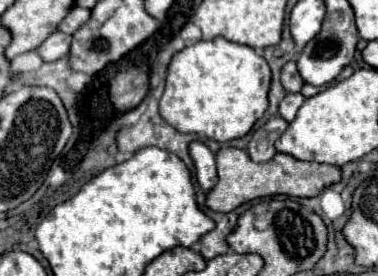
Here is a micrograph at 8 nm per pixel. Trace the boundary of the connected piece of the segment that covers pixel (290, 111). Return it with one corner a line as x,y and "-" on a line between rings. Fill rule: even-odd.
286,94
286,98
280,102
280,116
284,118
284,120
294,120
294,116
296,116
296,112
298,112
298,108
304,104
304,96
302,94

